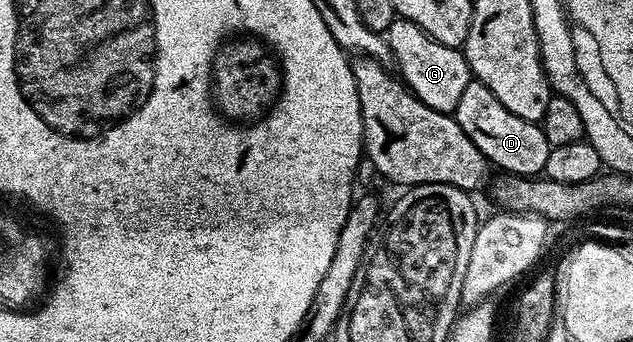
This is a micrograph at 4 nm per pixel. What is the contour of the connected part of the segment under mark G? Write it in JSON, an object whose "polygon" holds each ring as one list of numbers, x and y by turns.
{"polygon":[[396,16,395,21,389,23,385,36,387,46,391,49,391,61,396,65,394,68,403,84,417,99,421,99,421,103,425,103,425,107,454,114,457,103,461,103,461,94,473,79,462,48,454,49,445,43,437,43,437,39,417,27,417,23,400,16]]}

